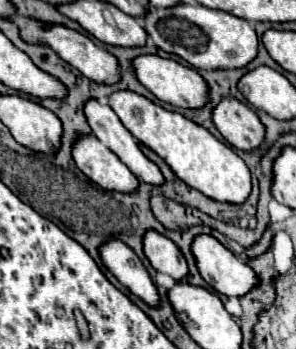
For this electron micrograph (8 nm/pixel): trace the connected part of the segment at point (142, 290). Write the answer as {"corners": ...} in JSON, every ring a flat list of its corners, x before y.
{"corners":[[106,241,98,247,102,263,114,277,148,305,158,305,158,291,136,253,124,241]]}

